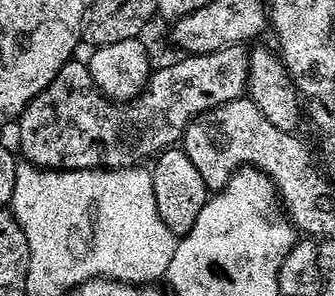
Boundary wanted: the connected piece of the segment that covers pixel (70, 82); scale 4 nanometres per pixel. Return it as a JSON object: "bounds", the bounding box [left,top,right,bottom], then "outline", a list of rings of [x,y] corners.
{"bounds":[18,57,127,170],"outline":[[[72,57],[52,77],[44,90],[31,99],[18,123],[18,143],[25,162],[52,170],[92,170],[121,168],[127,162],[122,143],[98,143],[110,135],[115,104],[107,99],[90,76],[89,66]]]}

